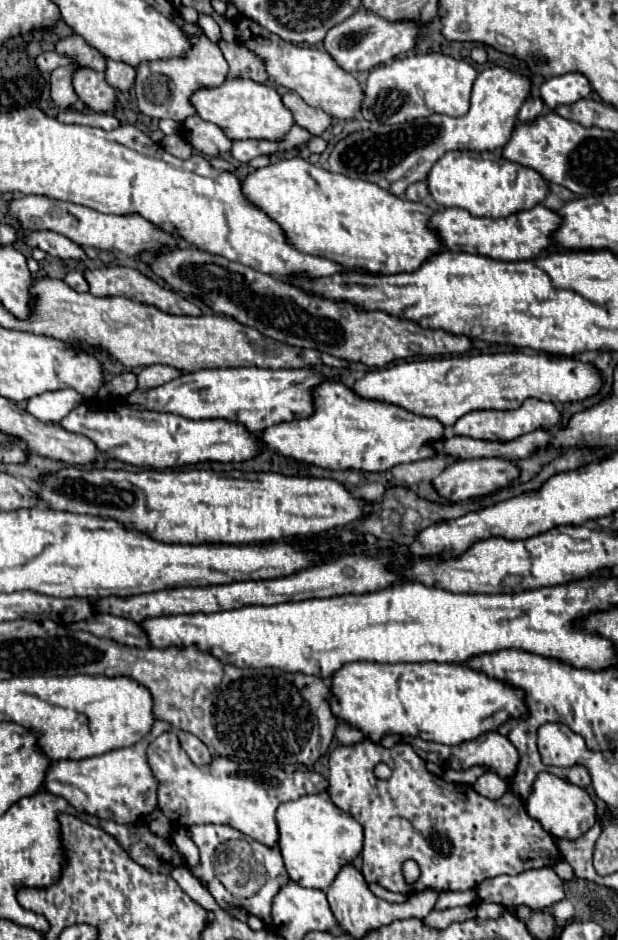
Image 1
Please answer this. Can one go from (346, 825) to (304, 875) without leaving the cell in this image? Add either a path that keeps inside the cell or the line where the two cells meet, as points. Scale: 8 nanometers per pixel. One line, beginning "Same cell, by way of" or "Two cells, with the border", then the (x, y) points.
Same cell, by way of (341, 820), (307, 852)

